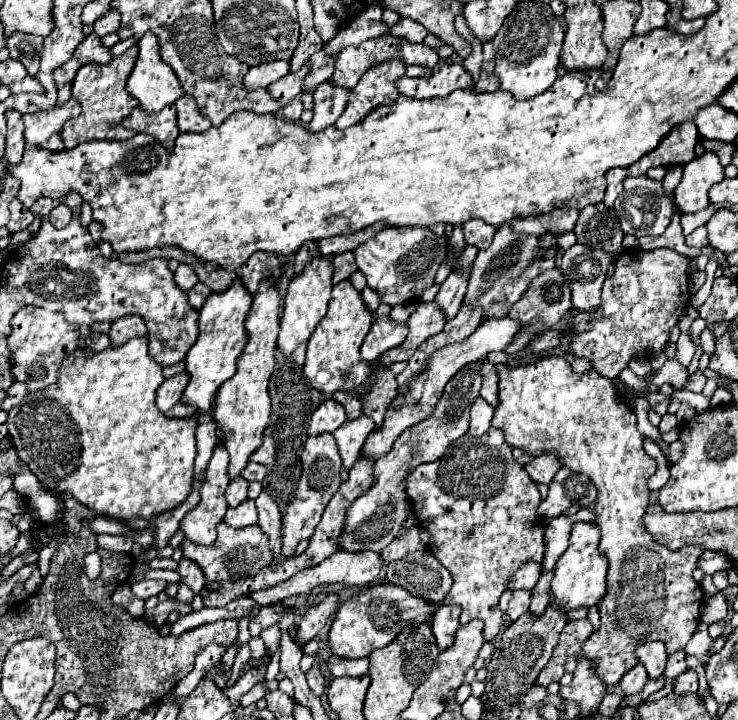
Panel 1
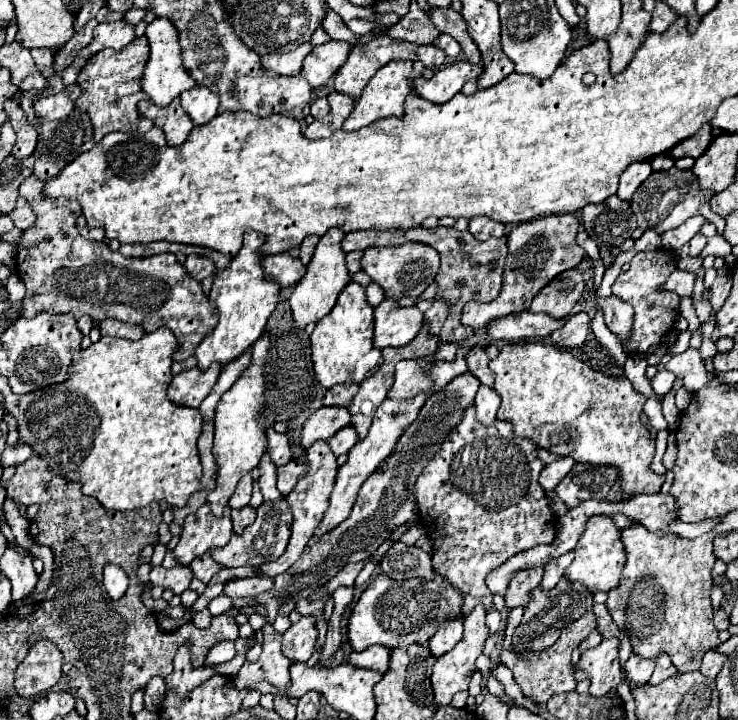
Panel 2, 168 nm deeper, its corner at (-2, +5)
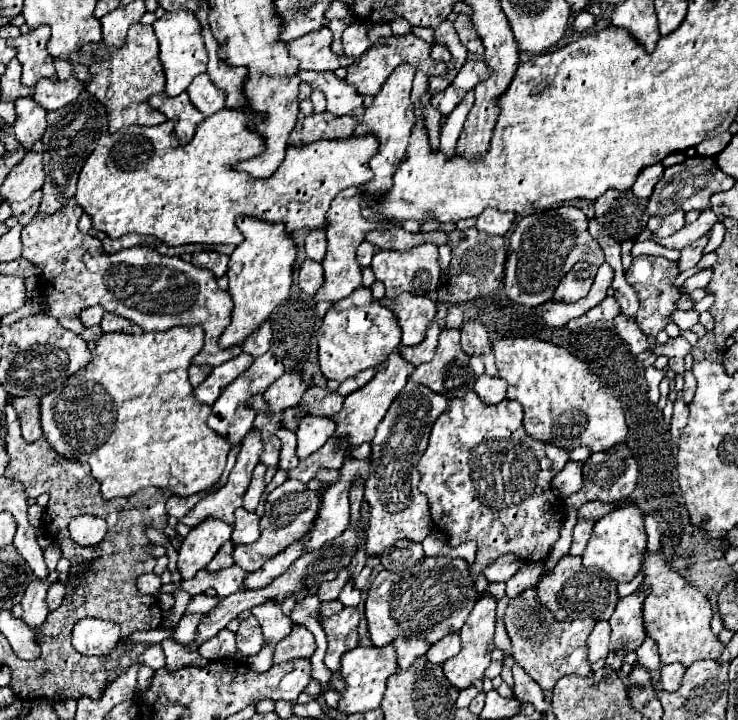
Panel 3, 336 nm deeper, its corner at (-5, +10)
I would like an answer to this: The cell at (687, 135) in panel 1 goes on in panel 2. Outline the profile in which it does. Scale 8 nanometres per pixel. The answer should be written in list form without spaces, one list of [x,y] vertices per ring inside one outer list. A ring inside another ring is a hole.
[[[703,125],[697,135],[693,135],[689,139],[681,141],[679,145],[675,145],[669,151],[669,155],[675,157],[675,159],[679,159],[679,157],[693,157],[693,159],[697,159],[697,157],[701,157],[709,149],[711,141],[713,141],[713,127],[711,125]]]

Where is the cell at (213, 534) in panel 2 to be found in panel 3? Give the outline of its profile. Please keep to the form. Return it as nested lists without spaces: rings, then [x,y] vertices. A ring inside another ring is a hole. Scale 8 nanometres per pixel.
[[[206,518],[196,524],[184,538],[178,550],[178,570],[182,578],[192,578],[202,570],[218,552],[218,548],[230,540],[234,526],[224,524],[218,518]]]

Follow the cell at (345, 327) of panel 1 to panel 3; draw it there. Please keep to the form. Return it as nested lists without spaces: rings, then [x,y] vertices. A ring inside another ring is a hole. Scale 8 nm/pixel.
[[[356,288],[352,296],[336,302],[324,316],[318,328],[318,362],[320,370],[328,380],[344,382],[362,370],[378,368],[388,354],[400,346],[400,326],[396,326],[396,316],[382,306],[374,304],[370,288]]]

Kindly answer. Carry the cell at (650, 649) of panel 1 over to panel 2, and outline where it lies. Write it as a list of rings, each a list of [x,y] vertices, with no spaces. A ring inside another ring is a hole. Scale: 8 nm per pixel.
[[[661,655],[655,663],[657,663],[657,667],[655,667],[655,671],[653,671],[651,679],[649,679],[651,685],[659,685],[661,681],[665,681],[665,679],[669,679],[669,677],[673,677],[673,675],[677,673],[677,669],[675,669],[675,665],[671,663],[669,655]]]

